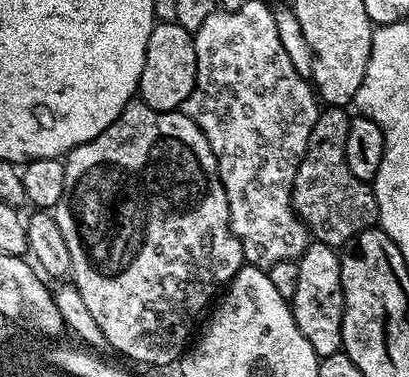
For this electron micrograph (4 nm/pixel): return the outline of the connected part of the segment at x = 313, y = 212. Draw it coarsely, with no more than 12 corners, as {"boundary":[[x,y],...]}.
{"boundary":[[323,107],[296,170],[294,210],[341,249],[378,224],[348,170],[346,108]]}

